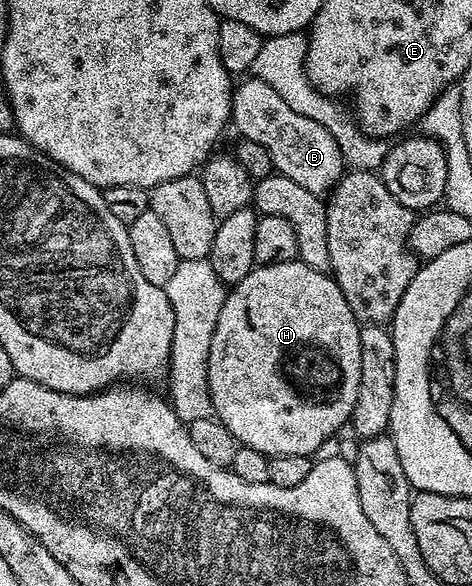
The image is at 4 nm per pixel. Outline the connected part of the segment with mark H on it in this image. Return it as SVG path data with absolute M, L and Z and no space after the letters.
M299 261L253 267L250 273L246 273L246 277L242 277L242 281L235 283L225 294L222 313L218 313L218 325L214 325L214 337L210 341L208 358L208 384L215 418L219 419L222 425L226 425L226 429L230 429L239 446L258 449L258 453L269 457L290 454L315 456L315 451L332 434L335 436L343 423L345 426L352 418L360 376L360 329L361 324L354 317L350 305L346 305L346 297L342 297L342 289L331 274L310 269Z

